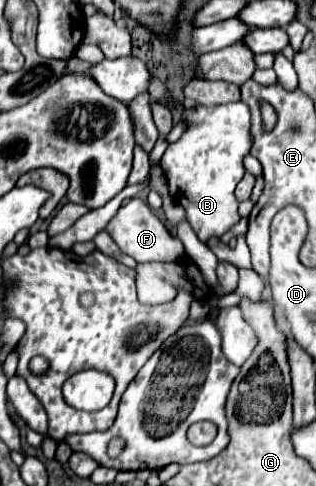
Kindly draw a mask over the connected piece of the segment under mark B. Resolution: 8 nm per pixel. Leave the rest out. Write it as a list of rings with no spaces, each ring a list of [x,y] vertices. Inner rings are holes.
[[[227,103],[217,107],[197,105],[189,109],[187,117],[193,123],[179,141],[171,143],[163,153],[159,165],[167,177],[171,197],[185,209],[187,221],[197,233],[199,241],[207,243],[211,237],[221,237],[239,223],[237,199],[233,195],[237,183],[245,175],[243,157],[249,153],[251,111],[245,103]]]

